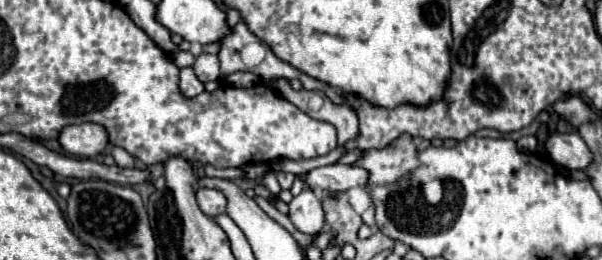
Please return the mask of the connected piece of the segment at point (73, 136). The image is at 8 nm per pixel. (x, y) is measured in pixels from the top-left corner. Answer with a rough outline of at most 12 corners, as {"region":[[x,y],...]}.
{"region":[[83,122],[63,128],[65,152],[95,158],[109,148],[101,124]]}

